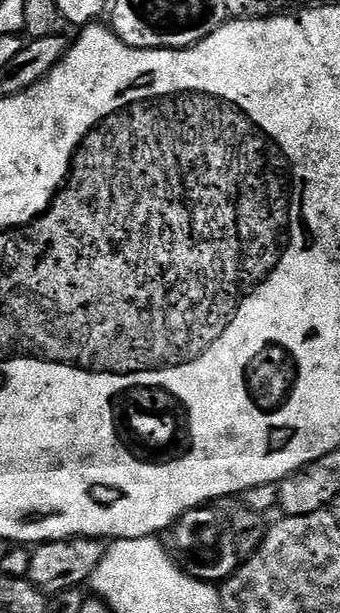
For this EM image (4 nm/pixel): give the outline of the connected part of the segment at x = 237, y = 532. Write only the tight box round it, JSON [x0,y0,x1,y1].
[165,500,265,584]

